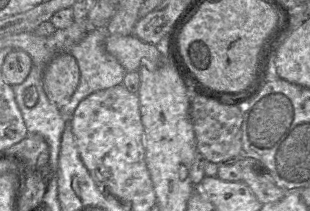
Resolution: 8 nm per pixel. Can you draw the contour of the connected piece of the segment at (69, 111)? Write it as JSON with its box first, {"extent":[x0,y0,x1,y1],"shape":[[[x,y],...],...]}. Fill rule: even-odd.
{"extent":[60,28,126,121],"shape":[[[96,28],[70,49],[80,69],[80,81],[69,102],[60,107],[65,121],[71,120],[78,104],[90,94],[122,84],[126,71],[106,50],[108,35],[106,28]]]}

